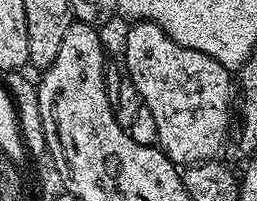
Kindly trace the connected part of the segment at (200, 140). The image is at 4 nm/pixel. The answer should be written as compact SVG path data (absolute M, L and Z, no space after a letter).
M133 21L132 26L128 30L128 35L124 38L124 66L127 81L134 84L134 88L138 88L143 105L150 108L151 114L154 115L154 124L158 124L158 136L156 141L164 155L170 161L177 164L195 164L198 162L211 162L219 159L220 149L224 146L224 141L228 138L228 109L234 106L234 78L229 70L222 64L218 64L218 60L214 60L210 56L206 56L202 52L194 52L190 48L182 48L174 40L170 40L170 36L166 36L166 32L162 28L158 28L158 24L153 22Z

